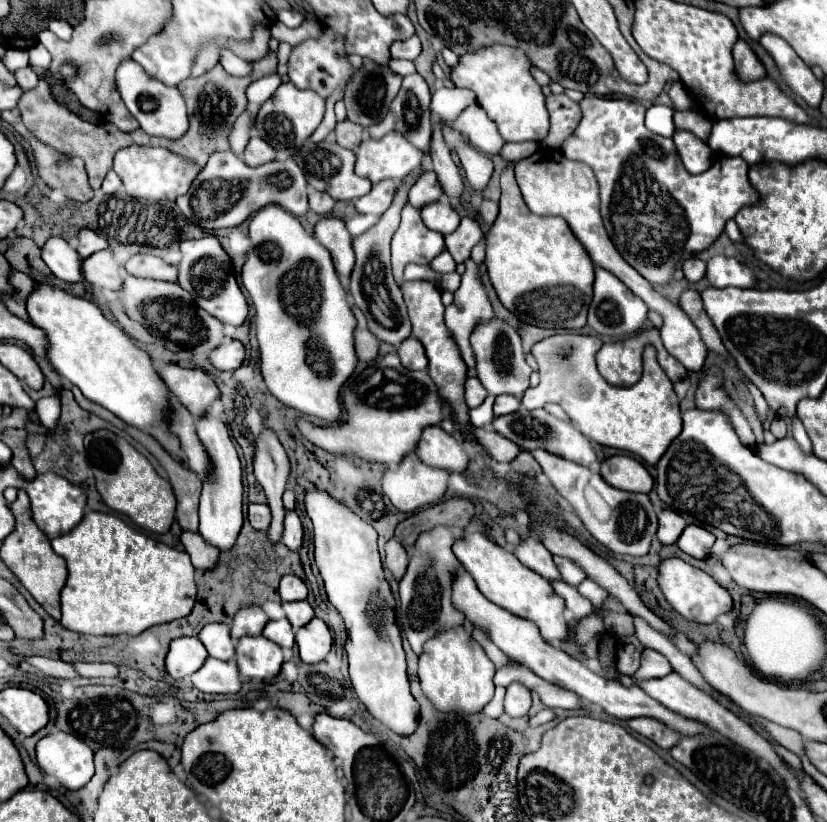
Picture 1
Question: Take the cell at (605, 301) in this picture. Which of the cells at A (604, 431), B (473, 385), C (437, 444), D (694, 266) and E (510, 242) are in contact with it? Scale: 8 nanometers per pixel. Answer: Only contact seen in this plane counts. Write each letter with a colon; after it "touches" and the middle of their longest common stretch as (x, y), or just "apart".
A: touches (598, 335)
B: apart
C: apart
D: apart
E: touches (591, 297)

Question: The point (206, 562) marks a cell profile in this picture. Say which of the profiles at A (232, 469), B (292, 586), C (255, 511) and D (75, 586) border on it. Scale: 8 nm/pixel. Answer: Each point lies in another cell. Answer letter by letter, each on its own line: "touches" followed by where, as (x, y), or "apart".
A: touches (208, 543)
B: apart
C: apart
D: touches (190, 557)

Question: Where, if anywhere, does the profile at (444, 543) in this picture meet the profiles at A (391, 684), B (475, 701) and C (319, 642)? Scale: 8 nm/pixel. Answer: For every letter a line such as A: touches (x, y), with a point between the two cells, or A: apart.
A: touches (397, 613)
B: touches (437, 635)
C: apart

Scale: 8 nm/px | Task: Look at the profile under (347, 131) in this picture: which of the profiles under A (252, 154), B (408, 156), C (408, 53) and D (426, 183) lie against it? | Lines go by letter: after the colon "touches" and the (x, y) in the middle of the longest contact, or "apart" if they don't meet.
A: apart
B: touches (360, 143)
C: apart
D: apart

